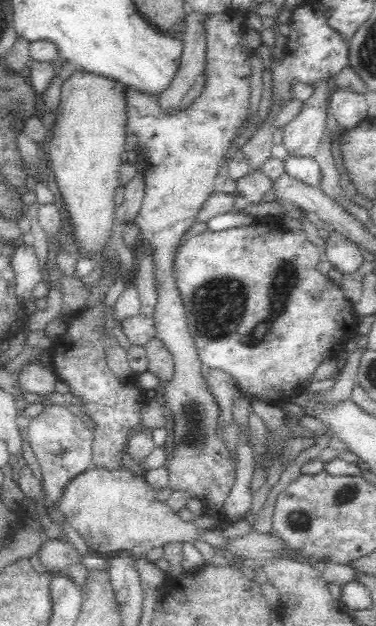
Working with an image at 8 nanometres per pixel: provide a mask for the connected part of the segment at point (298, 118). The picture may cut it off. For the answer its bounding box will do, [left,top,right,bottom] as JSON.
[282,82,329,157]

